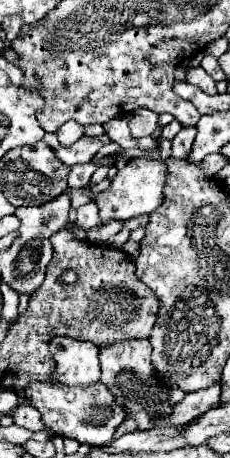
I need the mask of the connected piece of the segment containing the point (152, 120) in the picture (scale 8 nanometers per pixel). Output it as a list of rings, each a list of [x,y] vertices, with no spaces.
[[[136,109],[128,115],[128,125],[130,125],[132,137],[136,139],[154,135],[154,131],[158,129],[158,115],[150,109]]]

